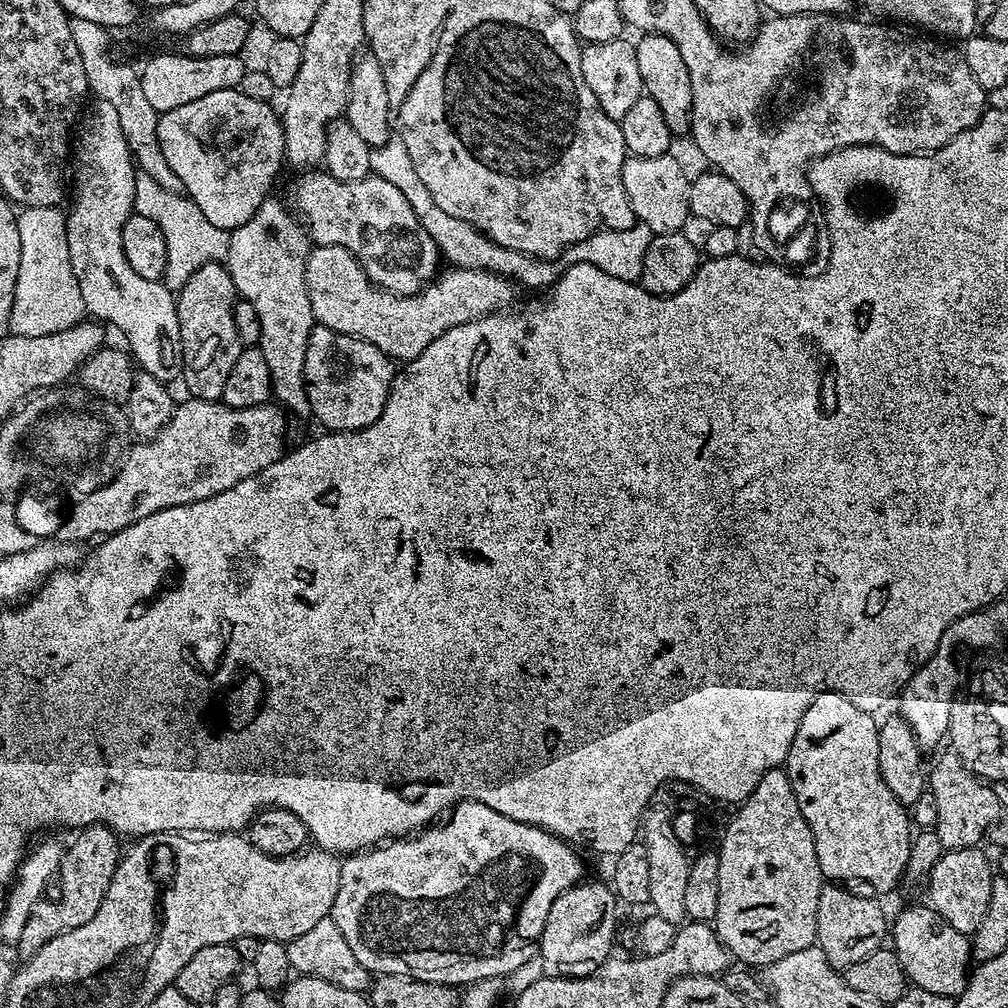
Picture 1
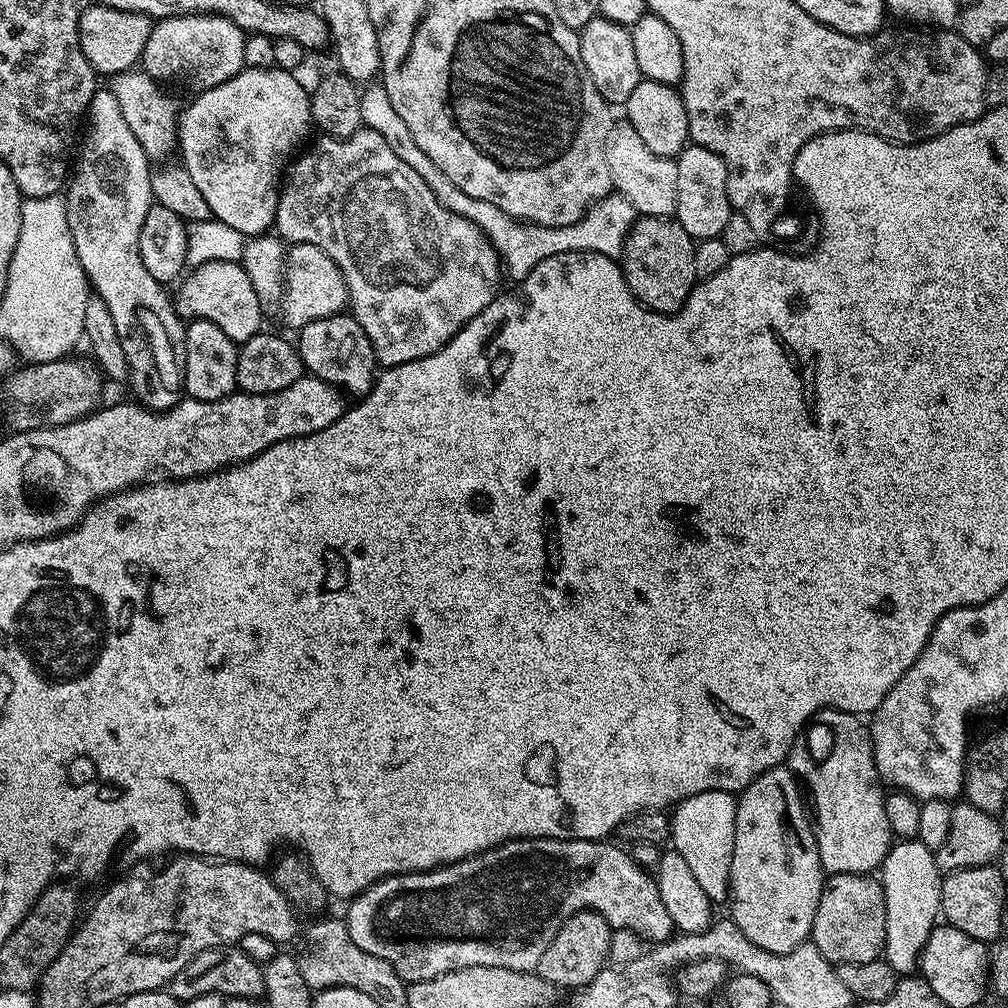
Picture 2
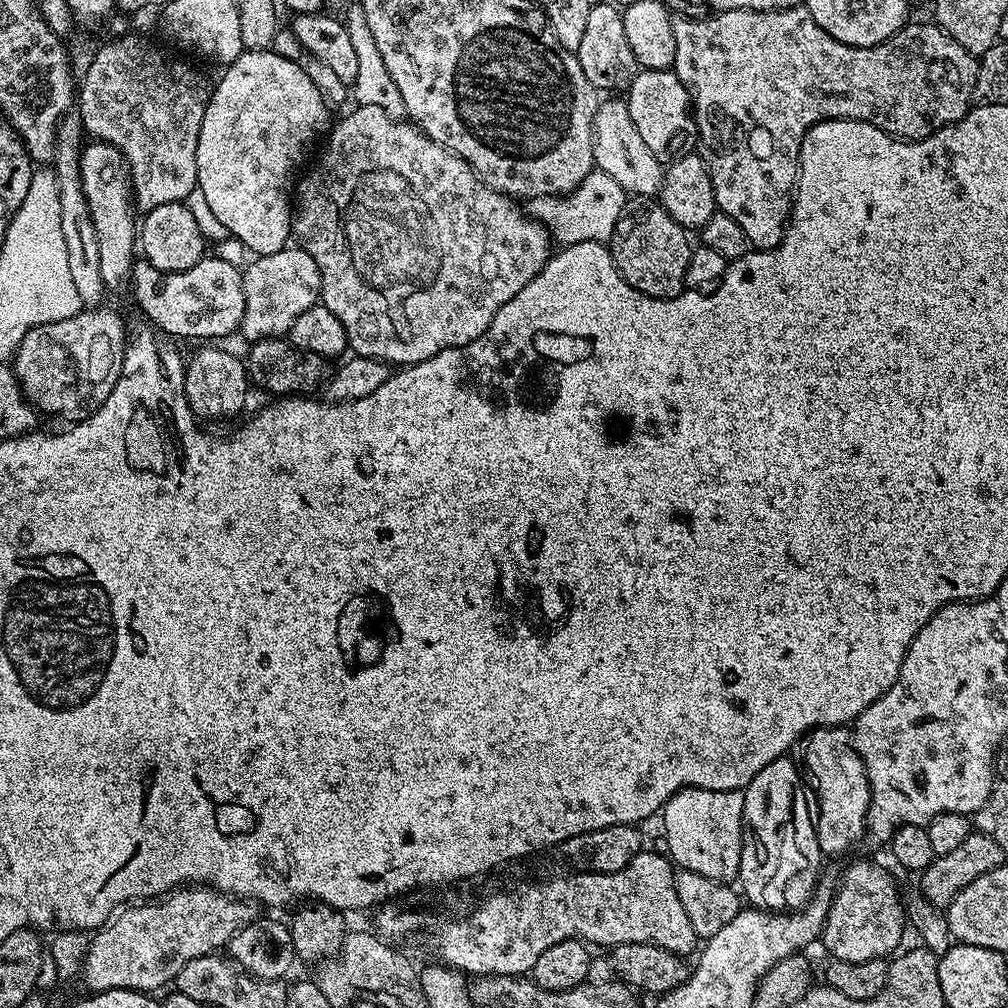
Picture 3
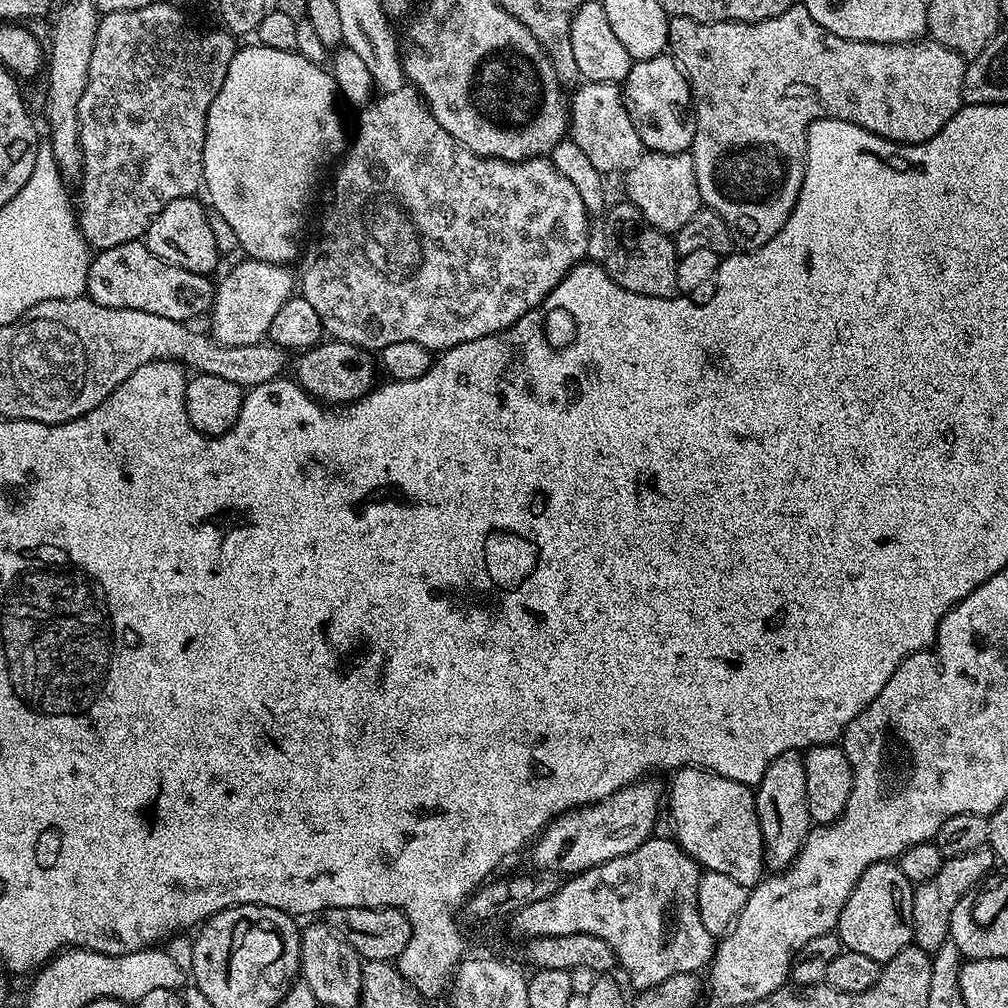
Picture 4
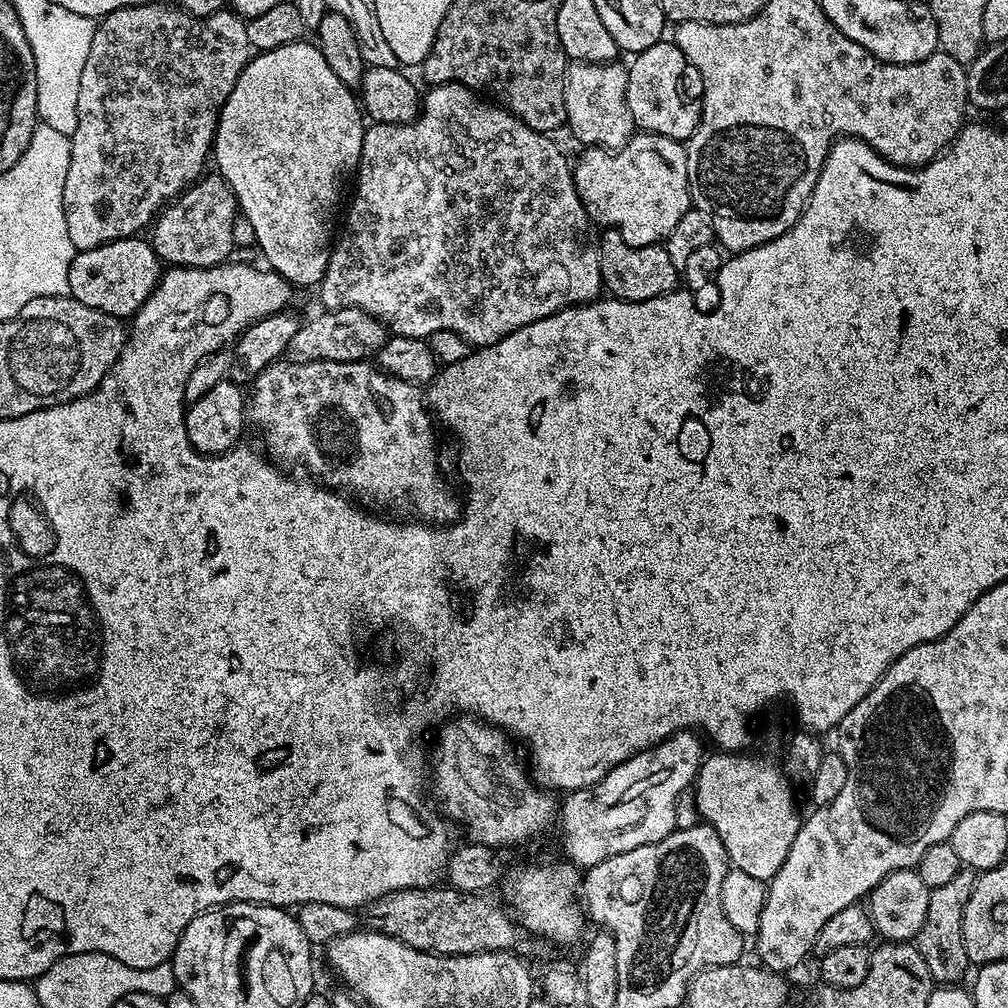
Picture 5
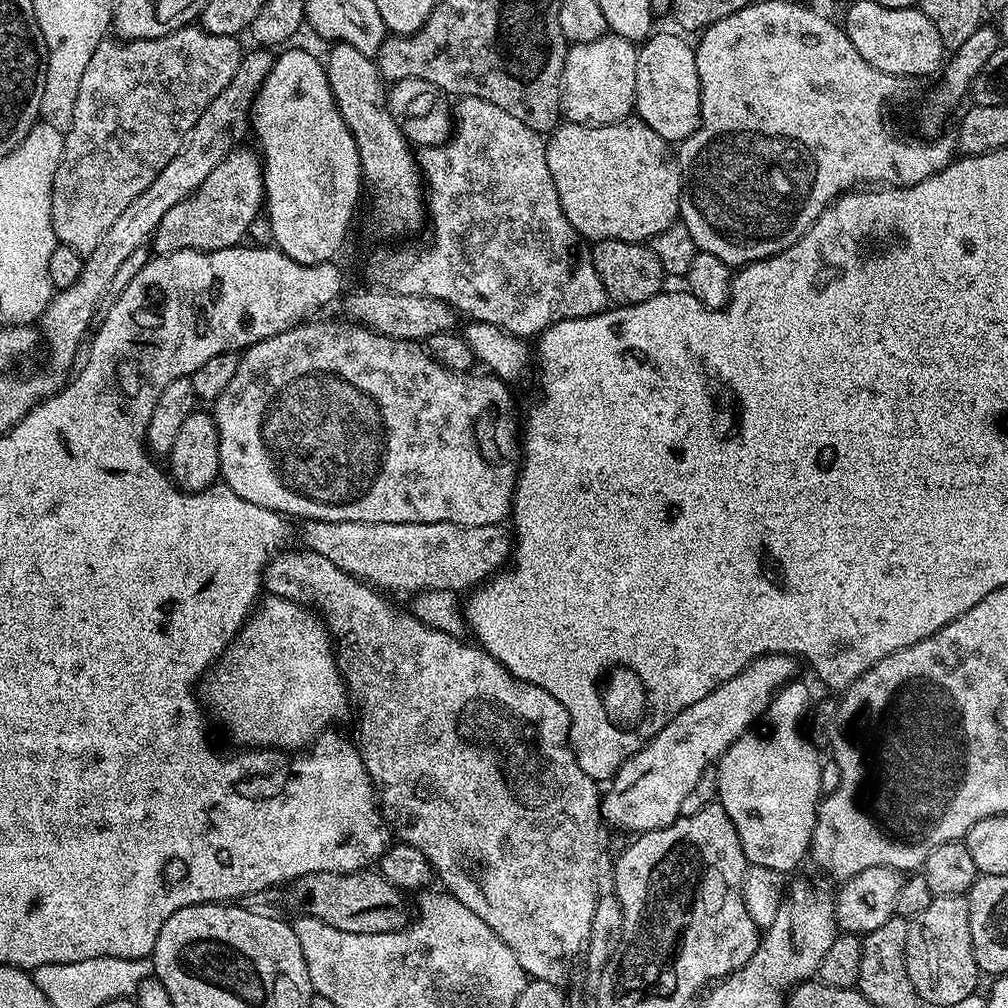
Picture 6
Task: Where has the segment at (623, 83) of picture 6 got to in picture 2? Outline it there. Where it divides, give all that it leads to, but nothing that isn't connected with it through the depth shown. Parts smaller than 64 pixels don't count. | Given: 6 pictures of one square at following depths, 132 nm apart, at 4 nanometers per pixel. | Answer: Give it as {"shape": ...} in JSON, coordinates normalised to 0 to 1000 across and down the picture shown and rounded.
{"shape":[[[622,121],[608,122],[601,141],[601,165],[605,165],[608,188],[630,204],[635,214],[670,215],[673,192],[673,165],[670,158],[649,153],[629,125]]]}

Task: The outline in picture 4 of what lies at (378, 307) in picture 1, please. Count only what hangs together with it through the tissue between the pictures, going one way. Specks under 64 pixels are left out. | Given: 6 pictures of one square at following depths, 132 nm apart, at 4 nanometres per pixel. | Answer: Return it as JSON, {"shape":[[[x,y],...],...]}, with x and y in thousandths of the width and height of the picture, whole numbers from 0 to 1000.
{"shape":[[[245,256],[238,263],[225,267],[218,282],[213,283],[214,297],[210,299],[210,336],[224,343],[248,343],[257,341],[268,327],[268,319],[276,313],[276,308],[292,292],[295,275],[286,271],[287,267],[280,262],[269,262]]]}

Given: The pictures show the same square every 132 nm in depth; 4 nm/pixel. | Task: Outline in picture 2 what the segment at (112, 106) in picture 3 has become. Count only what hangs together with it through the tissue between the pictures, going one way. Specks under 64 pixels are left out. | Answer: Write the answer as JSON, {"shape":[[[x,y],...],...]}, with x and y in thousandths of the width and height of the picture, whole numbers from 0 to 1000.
{"shape":[[[142,69],[119,71],[110,76],[109,90],[117,99],[121,109],[121,117],[125,117],[125,125],[133,129],[133,137],[141,145],[143,152],[150,160],[163,159],[174,152],[177,147],[177,106],[162,91],[160,84]]]}

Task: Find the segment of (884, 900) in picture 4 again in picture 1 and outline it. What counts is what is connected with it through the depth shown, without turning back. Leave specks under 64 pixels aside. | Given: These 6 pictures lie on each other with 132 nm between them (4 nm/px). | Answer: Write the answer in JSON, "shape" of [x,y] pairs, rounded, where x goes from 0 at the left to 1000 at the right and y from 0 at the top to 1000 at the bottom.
{"shape":[[[818,879],[812,891],[812,911],[810,912],[810,937],[819,946],[826,960],[836,962],[847,954],[867,946],[878,936],[883,925],[882,910],[877,910],[877,901],[864,888],[852,889],[840,885],[837,879]]]}

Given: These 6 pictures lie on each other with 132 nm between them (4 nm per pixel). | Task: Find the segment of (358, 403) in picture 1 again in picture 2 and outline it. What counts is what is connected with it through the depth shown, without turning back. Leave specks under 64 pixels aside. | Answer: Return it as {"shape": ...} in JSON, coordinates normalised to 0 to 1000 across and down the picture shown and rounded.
{"shape":[[[334,312],[324,317],[318,317],[316,325],[317,342],[307,353],[301,354],[303,366],[316,377],[340,387],[346,394],[364,393],[375,372],[375,362],[371,347],[367,343],[367,335],[363,335],[363,327],[355,323],[348,312]]]}

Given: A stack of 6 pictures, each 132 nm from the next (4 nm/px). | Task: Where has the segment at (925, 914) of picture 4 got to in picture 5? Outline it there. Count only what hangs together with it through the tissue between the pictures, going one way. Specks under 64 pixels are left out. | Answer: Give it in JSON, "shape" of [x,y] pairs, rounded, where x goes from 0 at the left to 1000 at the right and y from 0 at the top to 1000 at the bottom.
{"shape":[[[953,860],[952,865],[946,867],[946,872],[923,884],[923,899],[919,903],[919,915],[907,936],[913,941],[915,950],[930,977],[947,977],[955,970],[956,963],[962,960],[954,927],[954,911],[958,903],[958,895],[962,895],[962,887],[966,887],[969,872],[969,866],[964,862]]]}

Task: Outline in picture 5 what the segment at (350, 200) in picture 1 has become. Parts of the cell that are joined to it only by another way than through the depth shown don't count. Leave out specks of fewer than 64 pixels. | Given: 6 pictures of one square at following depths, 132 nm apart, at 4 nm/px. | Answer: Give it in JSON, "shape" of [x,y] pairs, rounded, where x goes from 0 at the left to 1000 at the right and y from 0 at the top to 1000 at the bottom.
{"shape":[[[430,83],[420,92],[419,102],[417,104],[417,114],[412,119],[408,119],[405,123],[378,123],[369,121],[362,126],[361,136],[359,137],[359,153],[357,161],[352,168],[353,174],[353,191],[349,194],[349,203],[345,206],[345,215],[341,218],[341,227],[336,227],[335,233],[332,235],[329,251],[325,257],[323,264],[323,272],[317,277],[315,283],[315,291],[317,290],[317,298],[321,301],[322,307],[330,306],[354,306],[360,310],[366,310],[368,313],[378,317],[386,330],[395,333],[416,333],[424,335],[435,327],[446,327],[450,331],[454,331],[458,336],[464,338],[468,343],[479,343],[494,339],[502,331],[506,331],[510,327],[514,327],[518,323],[526,323],[526,319],[534,319],[538,315],[542,315],[546,312],[556,310],[560,306],[568,304],[578,304],[594,295],[599,286],[599,277],[597,276],[597,268],[595,267],[595,230],[592,223],[581,212],[581,208],[577,204],[577,196],[573,196],[573,188],[569,185],[569,177],[567,176],[568,164],[565,159],[560,156],[560,151],[554,144],[548,140],[547,134],[530,129],[526,125],[522,125],[520,121],[509,115],[503,107],[499,105],[491,105],[487,107],[484,103],[479,103],[475,99],[473,92],[469,88],[464,87],[460,83]]]}

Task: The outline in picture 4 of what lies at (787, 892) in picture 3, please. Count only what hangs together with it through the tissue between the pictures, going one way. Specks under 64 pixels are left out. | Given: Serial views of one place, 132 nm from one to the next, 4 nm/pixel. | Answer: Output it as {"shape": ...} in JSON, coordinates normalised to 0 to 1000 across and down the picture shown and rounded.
{"shape":[[[794,746],[768,752],[754,778],[749,779],[750,811],[758,832],[758,848],[763,862],[777,863],[789,853],[804,824],[800,800],[800,764]]]}

